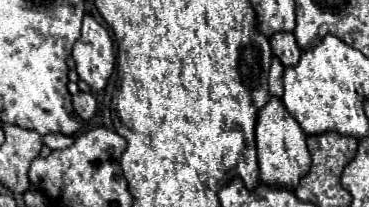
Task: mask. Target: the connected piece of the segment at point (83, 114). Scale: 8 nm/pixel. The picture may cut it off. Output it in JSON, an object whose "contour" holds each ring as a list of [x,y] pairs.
{"contour":[[[78,92],[74,96],[74,110],[78,112],[80,118],[90,120],[96,112],[96,96],[92,92]]]}

